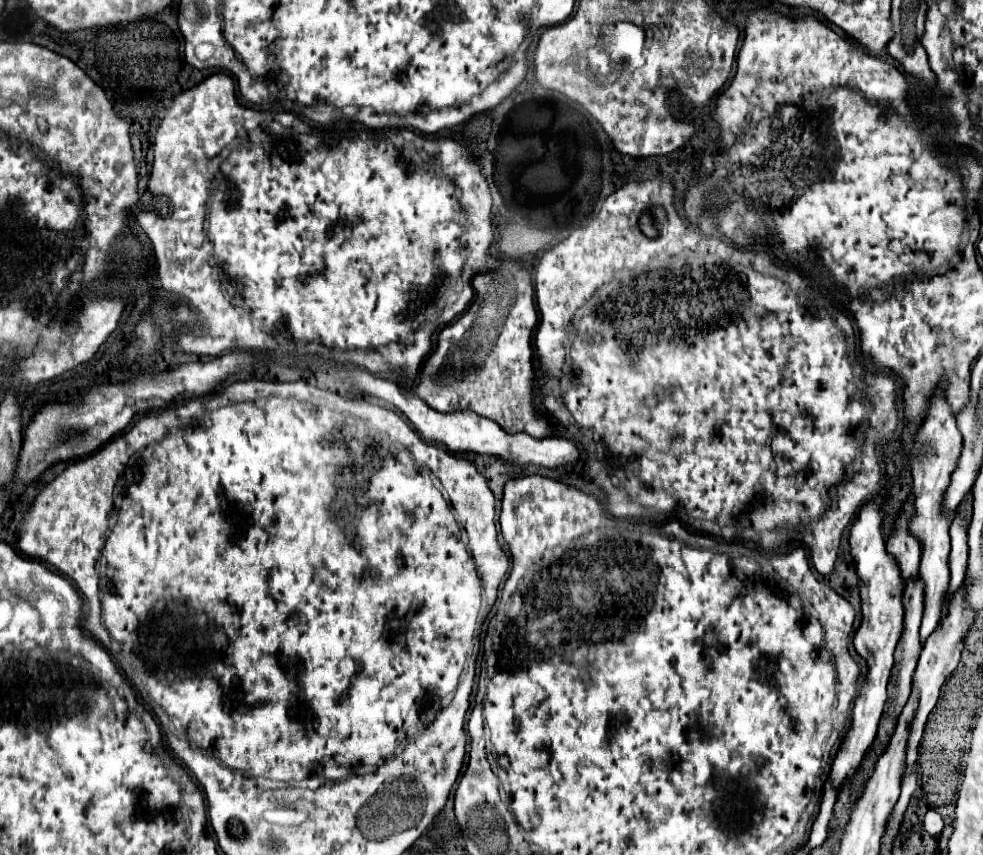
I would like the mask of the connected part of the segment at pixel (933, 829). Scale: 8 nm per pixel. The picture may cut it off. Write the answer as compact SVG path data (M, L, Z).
M930 808L930 810L926 812L924 828L926 828L926 832L928 832L928 834L936 836L936 834L940 834L940 832L942 832L942 828L944 828L944 818L942 818L934 808Z

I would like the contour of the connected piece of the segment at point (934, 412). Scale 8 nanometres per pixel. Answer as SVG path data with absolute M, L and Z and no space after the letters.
M942 390L936 392L932 398L930 412L926 416L926 422L918 430L918 440L924 444L924 456L914 460L912 464L912 476L914 476L914 496L916 496L916 514L910 520L910 530L916 534L916 538L922 542L922 562L920 562L920 578L924 580L924 618L920 626L920 638L926 642L926 638L932 634L932 630L940 622L942 614L942 602L948 590L948 554L950 554L950 534L948 528L952 524L954 512L944 508L944 494L950 486L950 476L958 466L958 458L962 452L962 436L956 426L956 418L948 406L948 402L942 396Z

